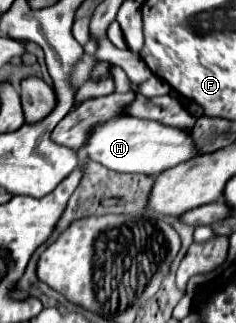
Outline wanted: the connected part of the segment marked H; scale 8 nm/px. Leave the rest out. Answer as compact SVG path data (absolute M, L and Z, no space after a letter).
M126 115L94 127L84 149L92 161L98 161L108 169L114 169L120 173L142 173L142 175L152 175L152 177L174 165L186 163L202 155L188 131L166 127L158 121L148 121L148 119L138 119L138 117L134 119Z

